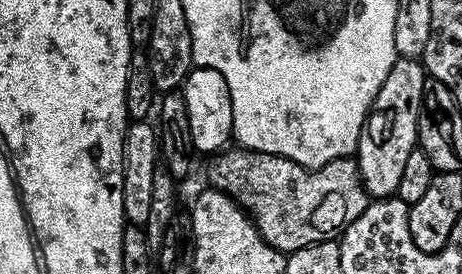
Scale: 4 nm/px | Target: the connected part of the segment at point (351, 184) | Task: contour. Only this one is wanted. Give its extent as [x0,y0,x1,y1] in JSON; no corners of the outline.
[208,148,371,256]

